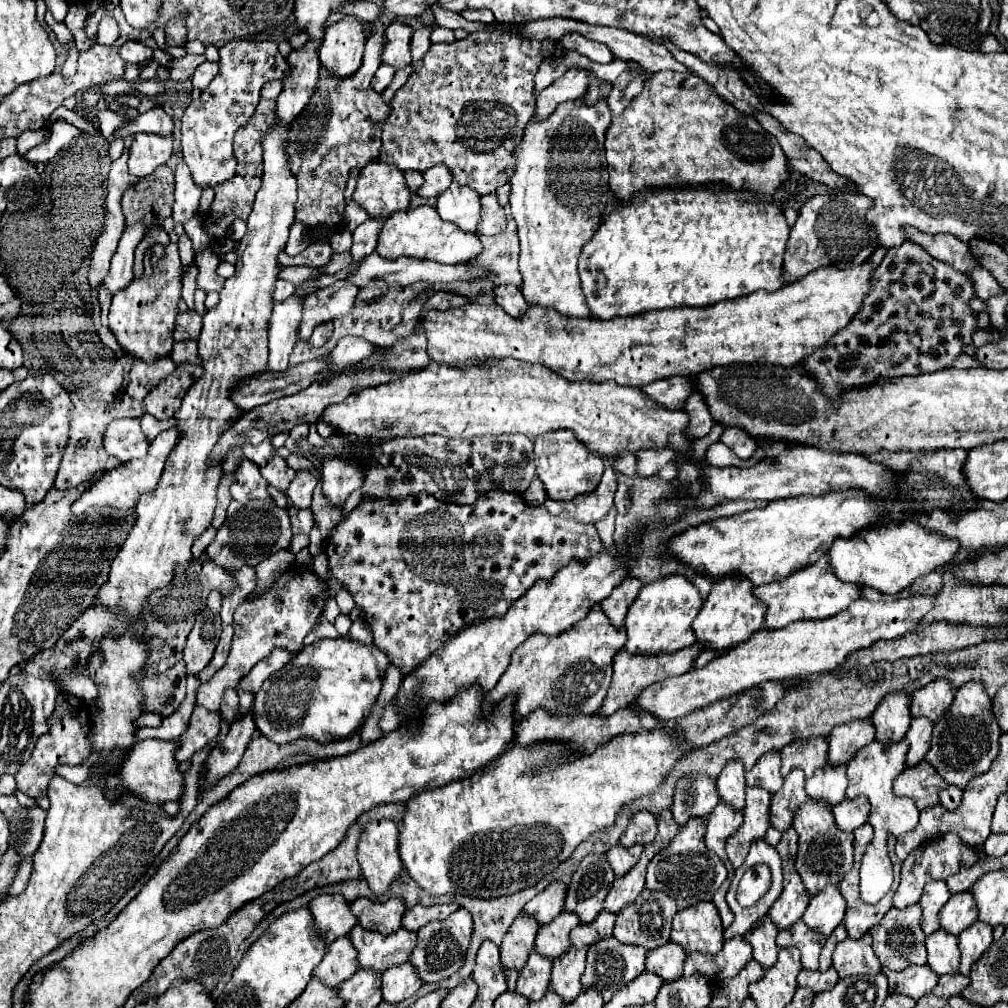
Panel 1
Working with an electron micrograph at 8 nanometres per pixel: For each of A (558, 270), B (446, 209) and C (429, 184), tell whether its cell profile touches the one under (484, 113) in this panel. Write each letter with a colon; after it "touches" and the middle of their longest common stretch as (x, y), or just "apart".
A: touches (516, 147)
B: touches (467, 186)
C: touches (441, 165)

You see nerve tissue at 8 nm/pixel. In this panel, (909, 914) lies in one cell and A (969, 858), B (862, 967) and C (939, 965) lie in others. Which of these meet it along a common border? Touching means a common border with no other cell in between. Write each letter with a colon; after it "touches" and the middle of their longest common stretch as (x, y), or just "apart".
A: touches (906, 907)
B: touches (873, 950)
C: touches (926, 949)

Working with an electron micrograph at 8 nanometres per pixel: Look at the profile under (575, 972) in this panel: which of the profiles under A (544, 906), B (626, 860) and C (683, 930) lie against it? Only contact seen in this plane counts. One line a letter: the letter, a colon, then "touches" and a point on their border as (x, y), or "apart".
A: apart
B: apart
C: apart

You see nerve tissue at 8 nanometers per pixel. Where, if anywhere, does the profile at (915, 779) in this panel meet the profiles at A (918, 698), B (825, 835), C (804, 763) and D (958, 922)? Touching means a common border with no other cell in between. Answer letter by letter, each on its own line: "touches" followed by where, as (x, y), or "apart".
A: apart
B: apart
C: apart
D: apart

